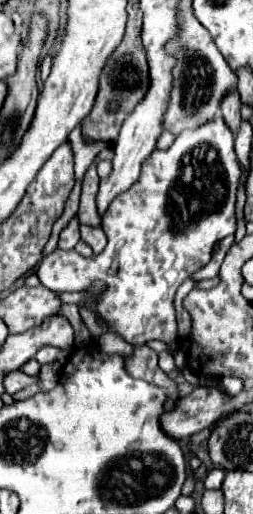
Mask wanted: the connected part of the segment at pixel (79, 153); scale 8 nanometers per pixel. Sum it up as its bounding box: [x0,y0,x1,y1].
[68,124,108,180]

